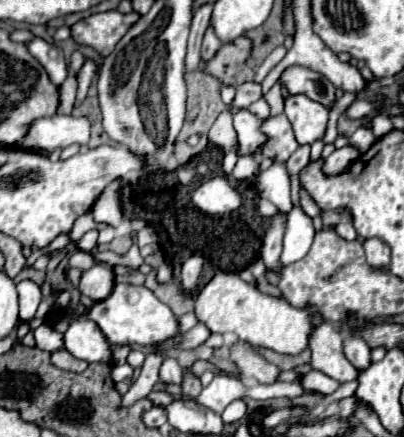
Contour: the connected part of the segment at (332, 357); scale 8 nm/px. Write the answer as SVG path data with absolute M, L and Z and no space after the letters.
M321 322L311 334L309 348L313 352L311 366L339 382L351 382L359 372L351 366L343 352L343 334L337 332L335 324Z

